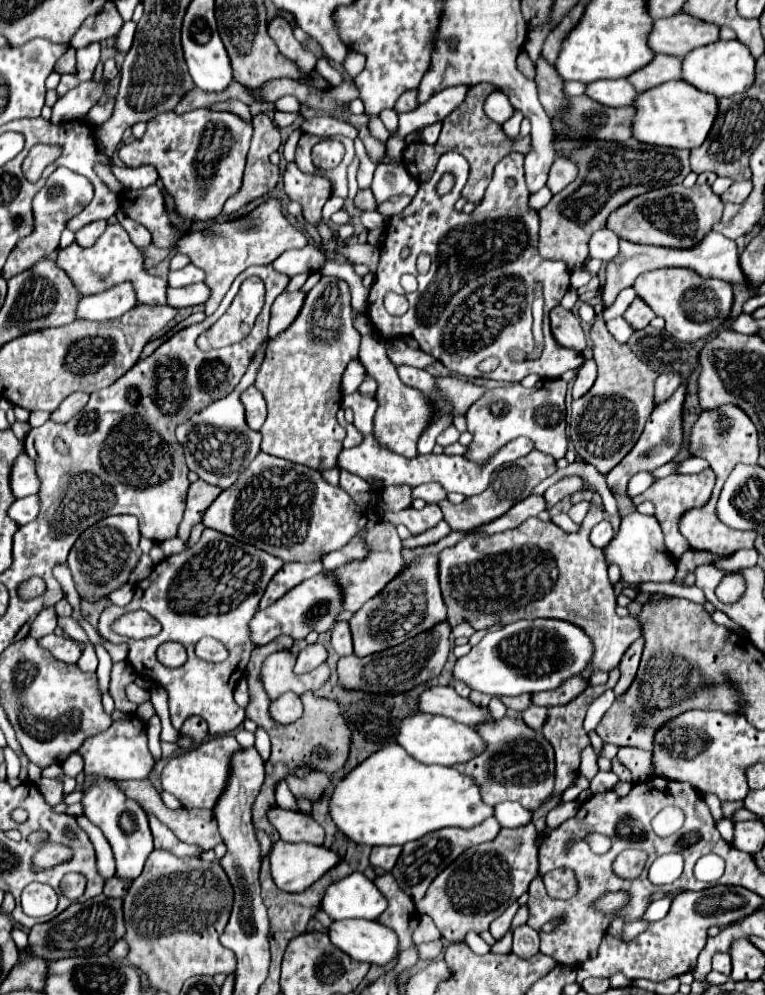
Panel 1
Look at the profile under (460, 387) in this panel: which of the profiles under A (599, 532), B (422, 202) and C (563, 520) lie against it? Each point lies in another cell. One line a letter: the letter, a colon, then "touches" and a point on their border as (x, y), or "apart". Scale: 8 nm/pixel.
A: apart
B: touches (460, 376)
C: apart

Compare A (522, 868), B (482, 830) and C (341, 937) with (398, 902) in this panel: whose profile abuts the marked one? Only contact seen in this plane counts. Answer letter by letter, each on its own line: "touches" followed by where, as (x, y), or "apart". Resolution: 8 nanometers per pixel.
A: touches (415, 908)
B: touches (400, 888)
C: touches (391, 930)

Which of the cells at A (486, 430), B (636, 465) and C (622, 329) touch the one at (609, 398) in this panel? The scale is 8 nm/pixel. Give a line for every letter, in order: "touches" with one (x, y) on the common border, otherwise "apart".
A: touches (567, 427)
B: touches (634, 444)
C: touches (612, 336)

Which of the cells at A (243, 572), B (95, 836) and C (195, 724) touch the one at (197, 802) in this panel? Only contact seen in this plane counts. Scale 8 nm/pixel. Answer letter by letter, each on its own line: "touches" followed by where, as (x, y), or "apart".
A: touches (219, 735)
B: apart
C: touches (202, 742)

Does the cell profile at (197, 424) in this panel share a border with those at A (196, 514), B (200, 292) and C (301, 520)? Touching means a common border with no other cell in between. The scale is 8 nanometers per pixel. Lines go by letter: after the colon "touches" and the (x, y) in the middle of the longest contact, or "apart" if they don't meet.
A: touches (211, 484)
B: apart
C: touches (242, 472)

